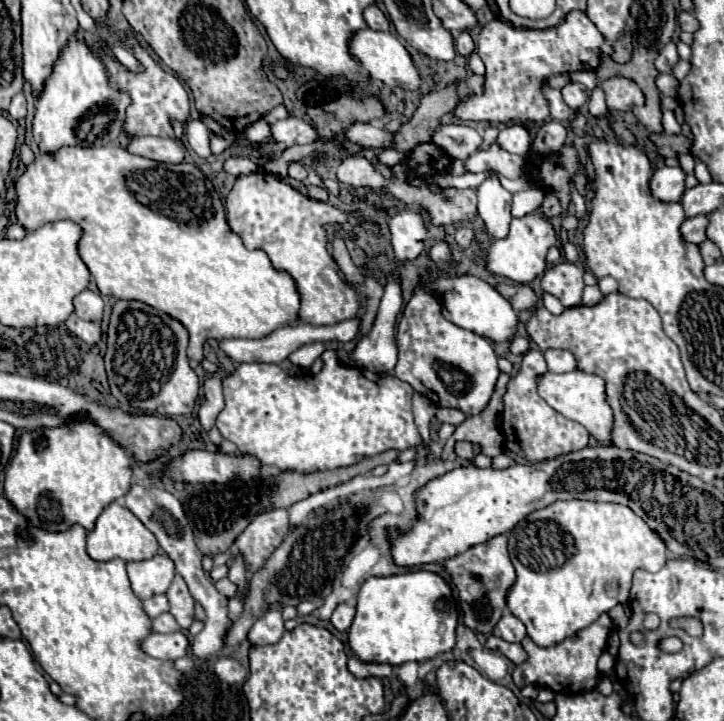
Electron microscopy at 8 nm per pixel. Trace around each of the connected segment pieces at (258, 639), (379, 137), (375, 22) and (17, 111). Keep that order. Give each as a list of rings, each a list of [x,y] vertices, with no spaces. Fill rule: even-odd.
[[[272,602],[264,616],[258,618],[252,628],[250,628],[250,642],[256,646],[264,646],[264,644],[274,644],[282,638],[282,634],[286,632],[284,630],[284,618],[282,618],[282,610],[284,606],[280,602]]]
[[[354,122],[348,128],[344,128],[344,140],[350,144],[360,144],[360,146],[386,146],[388,148],[392,144],[392,134],[372,124]]]
[[[368,6],[364,10],[364,20],[366,20],[368,28],[372,28],[372,30],[388,30],[388,26],[390,26],[388,18],[382,14],[382,10],[378,6]]]
[[[22,92],[18,96],[14,96],[14,100],[8,108],[8,114],[12,120],[24,120],[26,118],[26,96]]]

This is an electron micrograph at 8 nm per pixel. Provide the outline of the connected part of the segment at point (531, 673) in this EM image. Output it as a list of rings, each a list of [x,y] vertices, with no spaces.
[[[602,614],[594,624],[590,624],[588,628],[580,630],[578,634],[566,638],[564,642],[560,642],[556,646],[540,648],[538,644],[534,644],[534,640],[530,636],[526,636],[522,640],[522,646],[528,652],[528,660],[514,668],[514,672],[512,672],[514,684],[518,688],[524,688],[526,684],[546,686],[558,694],[576,694],[576,692],[586,692],[586,690],[596,688],[596,684],[600,680],[600,672],[596,668],[596,662],[598,662],[600,654],[604,652],[612,630],[614,630],[614,624],[612,624],[610,616]]]

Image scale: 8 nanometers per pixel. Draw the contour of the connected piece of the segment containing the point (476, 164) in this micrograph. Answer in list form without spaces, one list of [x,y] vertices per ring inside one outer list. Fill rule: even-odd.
[[[498,142],[490,144],[486,150],[476,150],[472,156],[464,160],[466,172],[484,172],[484,170],[496,170],[504,174],[506,178],[518,178],[522,174],[524,158],[506,152]]]

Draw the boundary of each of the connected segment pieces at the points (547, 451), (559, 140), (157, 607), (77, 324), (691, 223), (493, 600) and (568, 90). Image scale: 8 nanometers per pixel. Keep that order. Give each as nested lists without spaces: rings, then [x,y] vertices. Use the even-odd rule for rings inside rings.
[[[530,348],[528,352],[524,352],[524,360],[522,360],[522,368],[518,370],[518,376],[510,380],[508,392],[504,394],[504,414],[502,414],[504,432],[502,434],[504,434],[506,448],[512,454],[518,454],[530,462],[548,460],[548,458],[556,458],[560,454],[580,450],[590,440],[590,434],[586,432],[586,428],[582,424],[564,418],[538,396],[536,378],[542,372],[546,372],[544,354],[536,348]],[[516,444],[518,444],[518,448],[516,448]]]
[[[548,120],[538,128],[532,148],[536,152],[550,154],[550,152],[556,152],[564,144],[564,140],[566,140],[566,128],[556,120]]]
[[[160,594],[160,596],[152,596],[150,600],[144,602],[144,612],[146,612],[150,618],[156,618],[156,616],[168,612],[168,610],[170,610],[170,602],[166,600],[164,594]]]
[[[72,314],[72,316],[66,320],[66,326],[68,326],[68,330],[70,330],[74,336],[78,336],[80,340],[84,340],[84,342],[90,344],[90,346],[98,344],[100,338],[102,338],[102,326],[100,326],[100,322],[86,322],[86,320],[78,318],[76,314]]]
[[[694,216],[694,218],[686,218],[680,226],[680,234],[686,242],[690,244],[700,244],[706,240],[706,224],[708,224],[708,216]]]
[[[494,536],[488,542],[476,544],[468,548],[466,552],[448,558],[444,562],[450,580],[454,588],[458,588],[460,596],[460,608],[462,608],[462,622],[472,628],[474,632],[484,632],[490,634],[498,620],[502,618],[502,612],[506,608],[506,596],[512,584],[516,582],[516,572],[514,566],[508,558],[508,548],[506,548],[506,536]]]
[[[568,82],[568,84],[562,88],[562,98],[564,98],[564,102],[566,102],[570,108],[580,108],[582,104],[588,102],[588,96],[590,96],[590,92],[586,90],[584,84]]]

